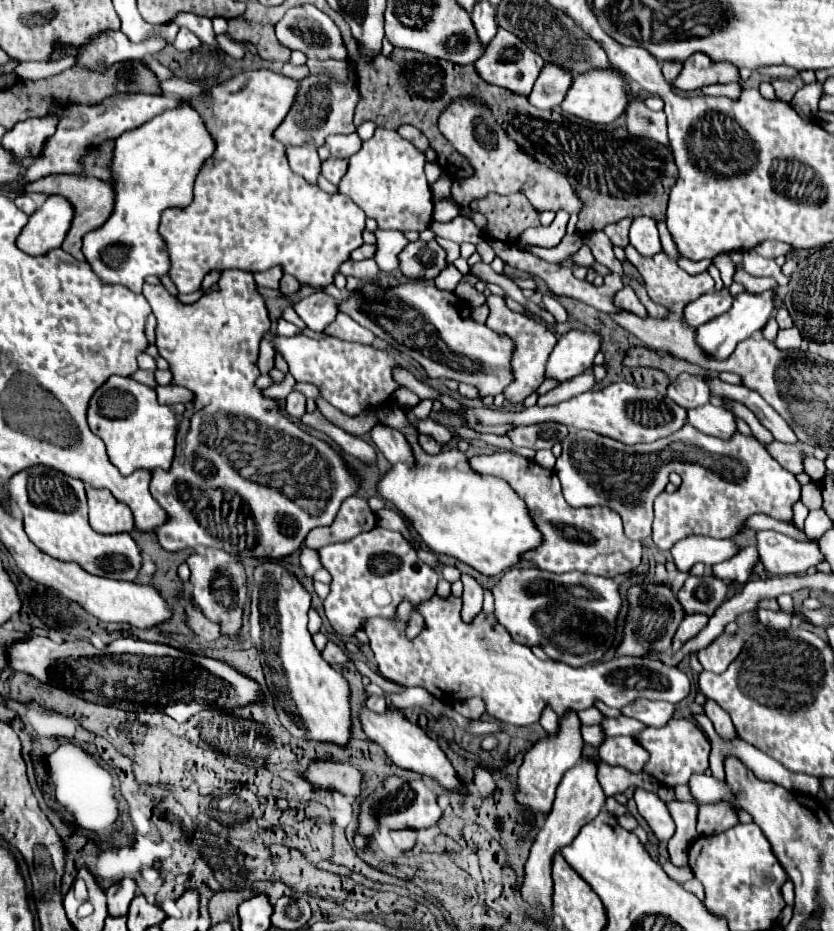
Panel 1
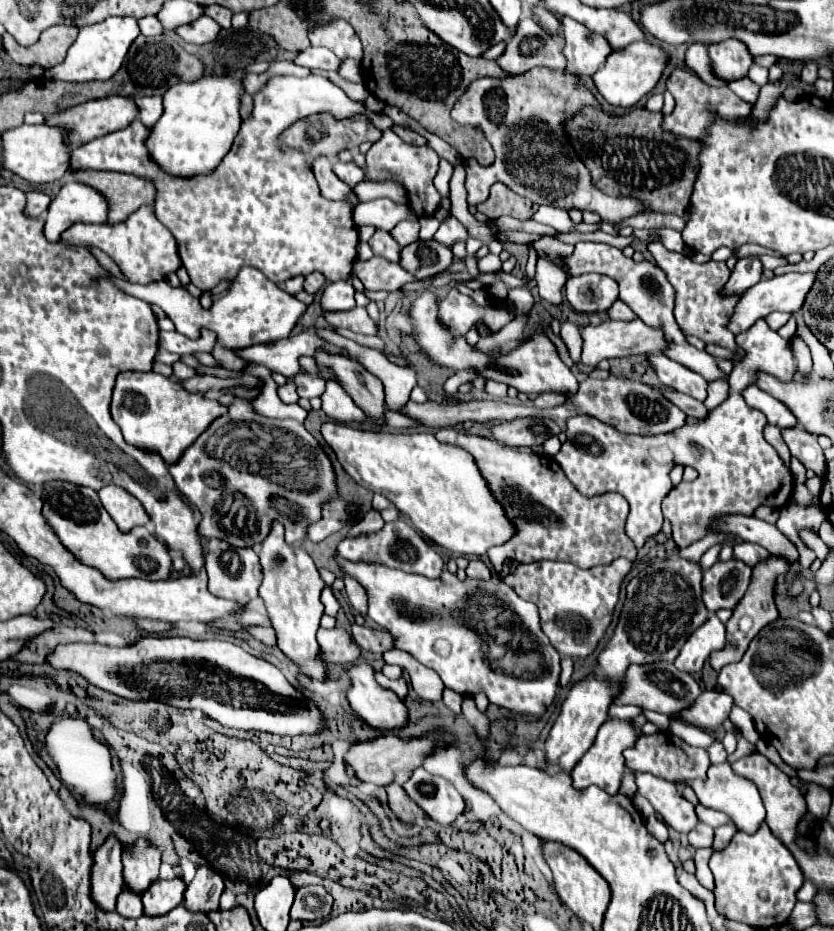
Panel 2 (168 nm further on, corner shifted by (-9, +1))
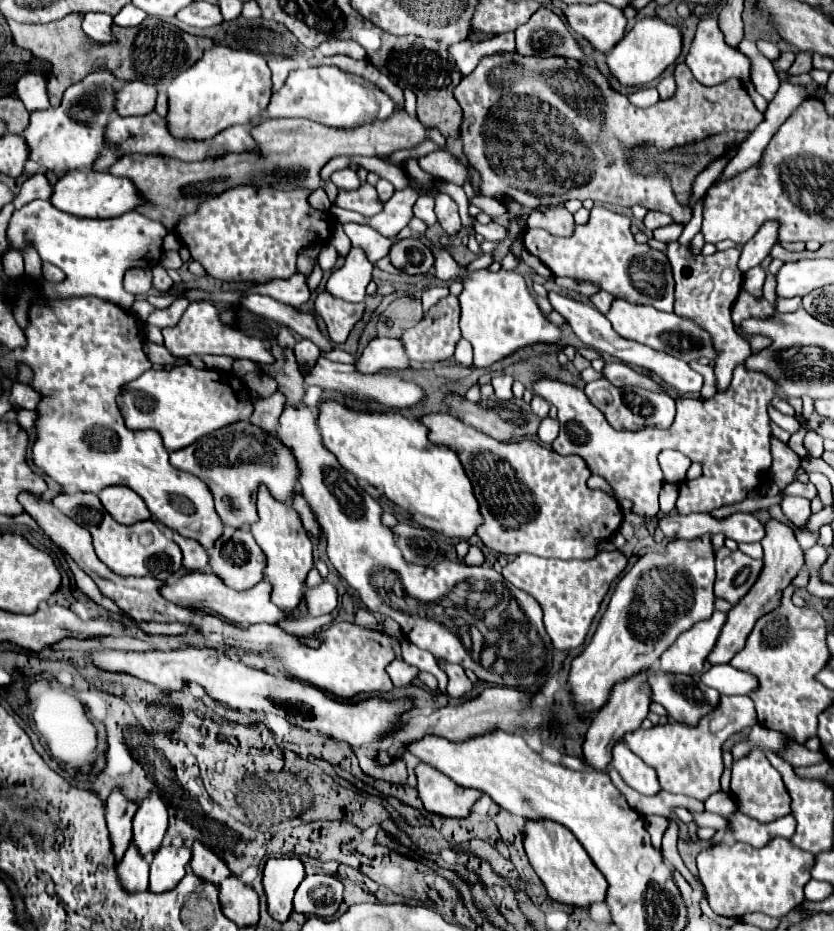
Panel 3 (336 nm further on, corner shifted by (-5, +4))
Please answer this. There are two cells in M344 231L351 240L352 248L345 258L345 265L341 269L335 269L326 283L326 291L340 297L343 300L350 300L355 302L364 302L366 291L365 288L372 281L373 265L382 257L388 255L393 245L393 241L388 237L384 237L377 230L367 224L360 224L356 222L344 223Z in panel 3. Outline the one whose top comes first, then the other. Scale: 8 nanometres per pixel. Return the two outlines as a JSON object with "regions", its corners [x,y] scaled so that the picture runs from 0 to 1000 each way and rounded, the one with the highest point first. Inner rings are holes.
{"regions":[[[[417,238],[411,242],[414,251],[421,258],[422,265],[435,269],[445,282],[450,284],[458,276],[465,274],[469,269],[472,260],[465,255],[457,252],[444,242],[427,238]]],[[[422,265],[414,277],[414,285],[402,289],[391,304],[391,313],[411,322],[436,324],[438,309],[446,302],[447,282],[436,270]]]]}

